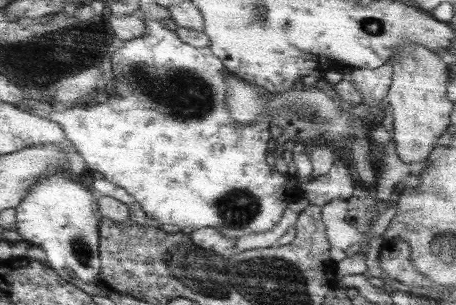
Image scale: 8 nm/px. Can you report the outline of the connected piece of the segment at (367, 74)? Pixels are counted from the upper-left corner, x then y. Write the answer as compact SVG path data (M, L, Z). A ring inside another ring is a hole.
M387 59L376 69L353 69L353 73L344 74L356 90L363 95L362 103L372 106L371 113L365 116L365 123L371 124L374 112L379 109L376 103L386 98L392 78L392 62Z

